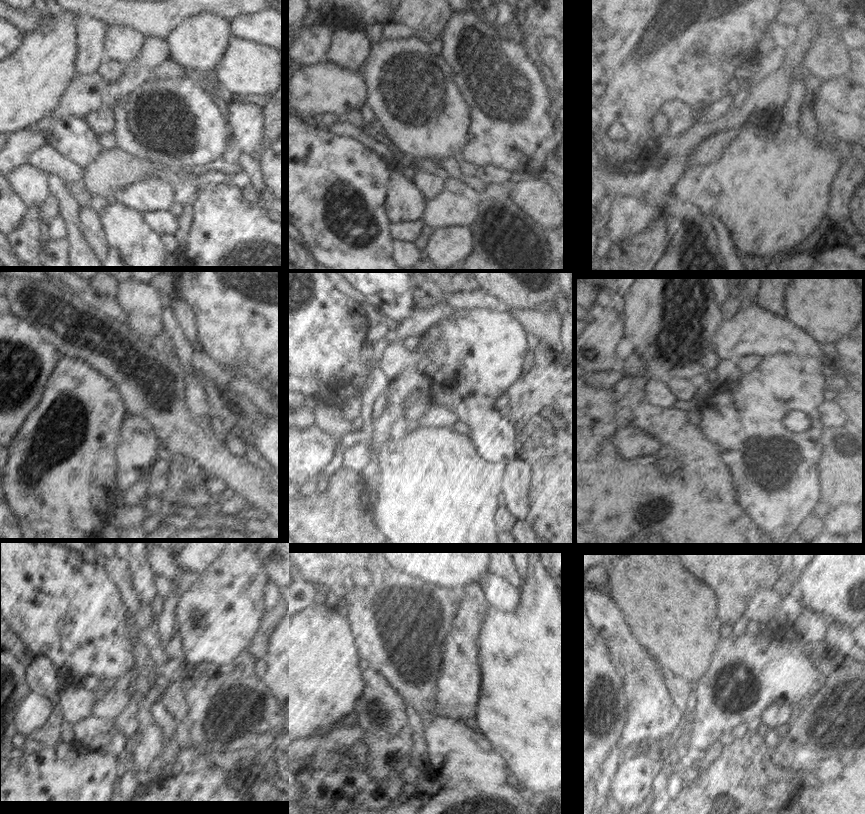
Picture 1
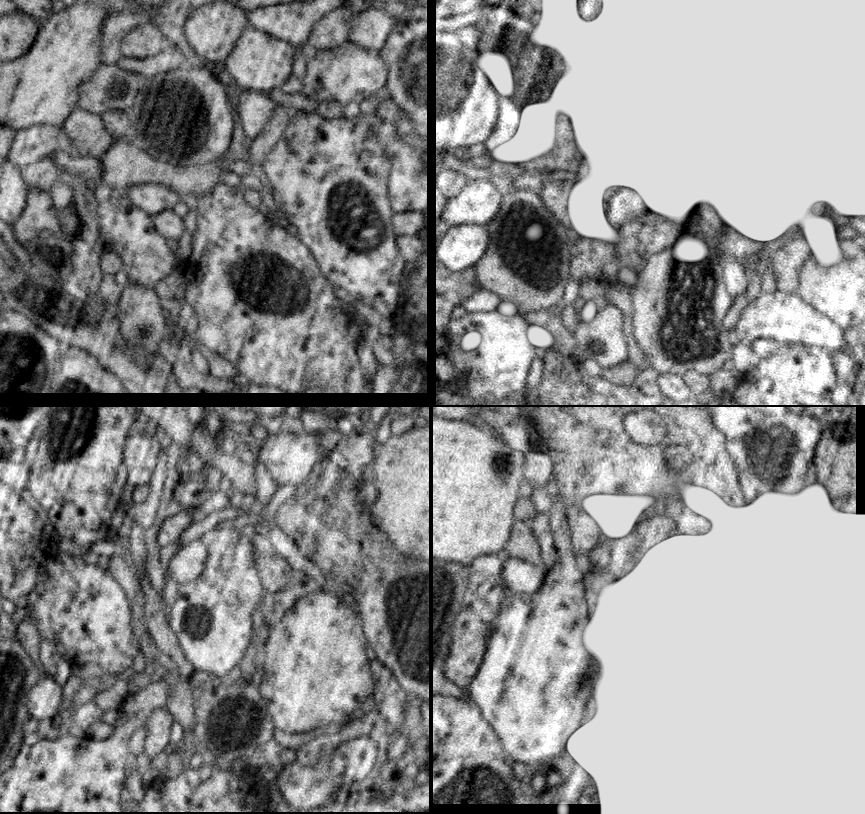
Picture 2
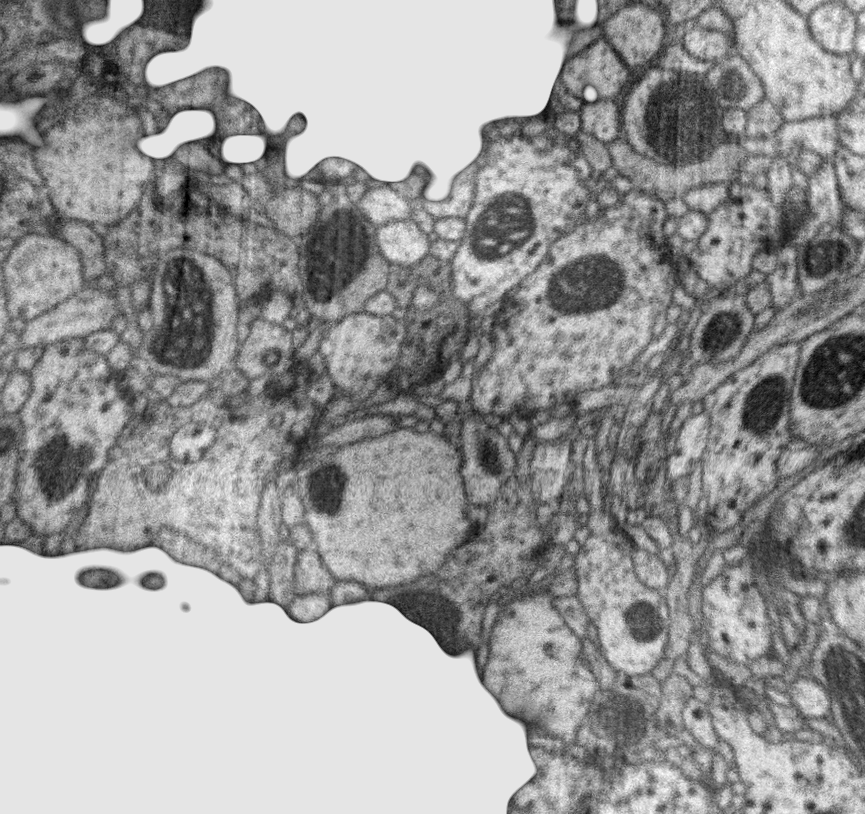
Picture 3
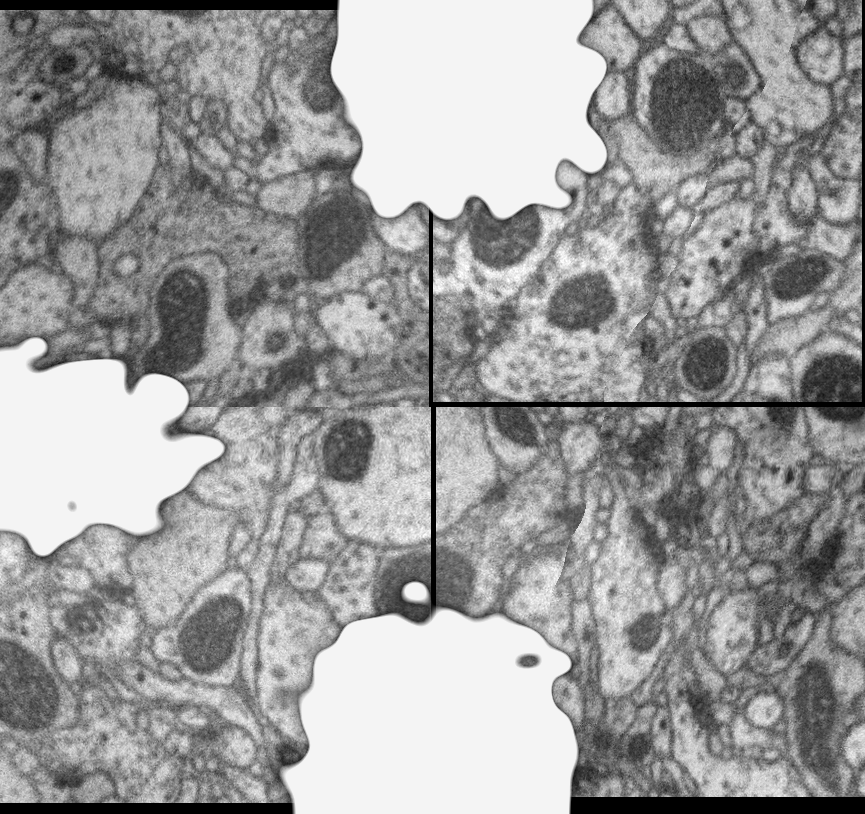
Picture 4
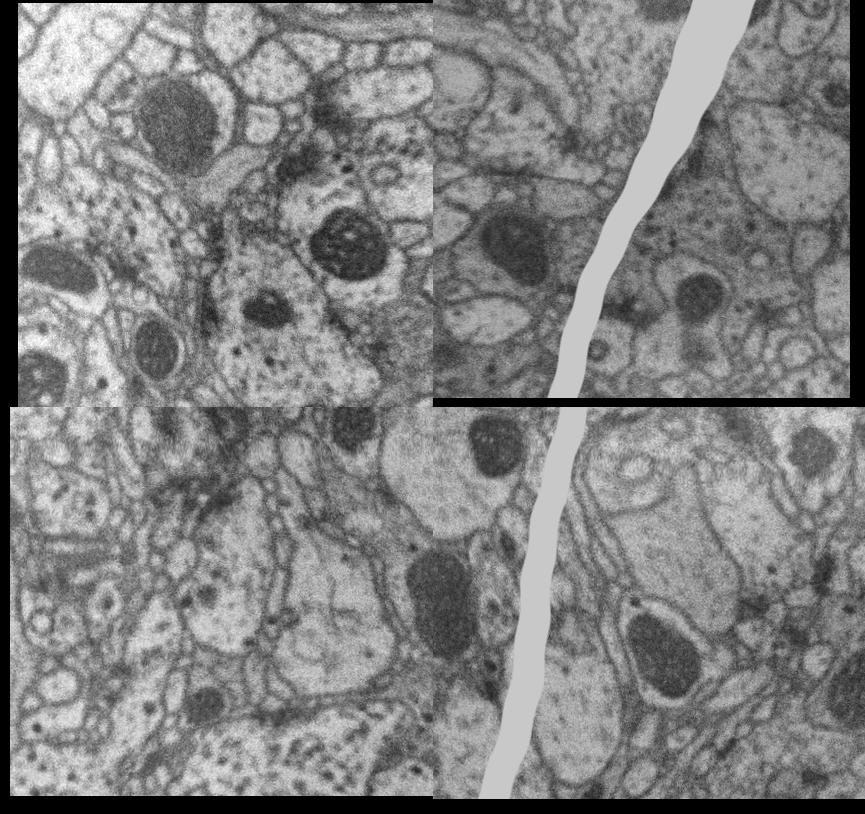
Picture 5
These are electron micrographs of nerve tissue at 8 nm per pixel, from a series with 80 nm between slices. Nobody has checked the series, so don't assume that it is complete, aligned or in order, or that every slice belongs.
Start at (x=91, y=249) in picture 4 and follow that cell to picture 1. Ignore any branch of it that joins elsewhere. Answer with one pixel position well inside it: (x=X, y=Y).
(x=771, y=297)

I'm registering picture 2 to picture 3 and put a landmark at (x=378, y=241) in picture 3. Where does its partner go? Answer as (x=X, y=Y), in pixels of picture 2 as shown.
(x=491, y=237)

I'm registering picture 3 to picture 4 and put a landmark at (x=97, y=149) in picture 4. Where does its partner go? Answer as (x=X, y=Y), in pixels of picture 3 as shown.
(x=78, y=151)

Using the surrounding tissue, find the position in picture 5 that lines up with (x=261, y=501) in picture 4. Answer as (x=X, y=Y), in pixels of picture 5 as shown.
(x=590, y=505)

